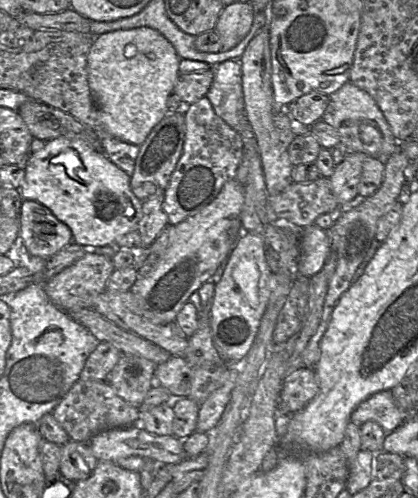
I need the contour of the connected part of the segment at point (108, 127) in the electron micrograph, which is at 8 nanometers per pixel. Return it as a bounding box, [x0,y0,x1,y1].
[87,27,180,145]

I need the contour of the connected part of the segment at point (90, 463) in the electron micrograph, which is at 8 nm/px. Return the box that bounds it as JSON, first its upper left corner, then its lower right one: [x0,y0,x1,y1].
[60,440,98,482]

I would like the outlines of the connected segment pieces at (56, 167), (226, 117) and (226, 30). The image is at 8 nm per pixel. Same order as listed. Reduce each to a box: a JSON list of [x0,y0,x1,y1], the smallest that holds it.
[[19,137,143,249],[205,60,248,132],[214,2,254,51]]

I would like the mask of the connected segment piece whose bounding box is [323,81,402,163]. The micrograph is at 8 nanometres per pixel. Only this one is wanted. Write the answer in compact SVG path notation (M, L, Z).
M350 81L330 96L329 106L323 119L329 120L337 130L341 146L345 151L360 152L384 163L394 153L402 151L402 143L393 135L375 100Z

